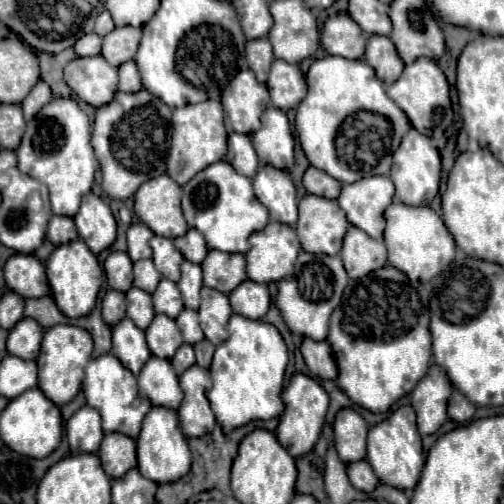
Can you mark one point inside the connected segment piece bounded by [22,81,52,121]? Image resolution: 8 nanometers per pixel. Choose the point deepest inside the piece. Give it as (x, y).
(41, 95)

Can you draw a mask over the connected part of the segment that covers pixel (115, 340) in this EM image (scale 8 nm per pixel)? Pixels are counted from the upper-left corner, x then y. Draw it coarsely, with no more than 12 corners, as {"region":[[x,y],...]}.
{"region":[[128,317],[112,327],[112,353],[134,375],[152,357]]}

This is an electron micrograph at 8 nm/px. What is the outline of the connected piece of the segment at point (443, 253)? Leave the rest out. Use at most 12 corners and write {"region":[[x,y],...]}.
{"region":[[428,205],[386,209],[388,261],[412,283],[454,261],[456,243]]}

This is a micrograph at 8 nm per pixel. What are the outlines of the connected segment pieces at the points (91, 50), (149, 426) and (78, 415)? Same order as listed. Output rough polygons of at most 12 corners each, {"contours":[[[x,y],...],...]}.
{"contours":[[[80,37],[74,45],[78,57],[100,55],[102,37]],[[152,407],[138,437],[138,471],[156,483],[190,471],[178,415]],[[80,407],[66,423],[72,453],[96,453],[104,437],[98,409]]]}

